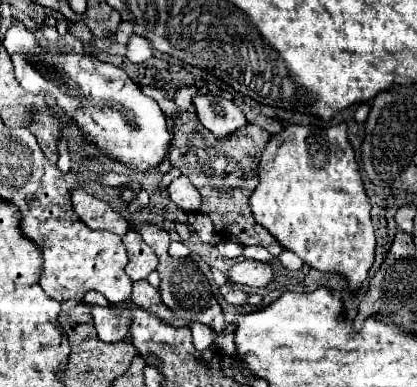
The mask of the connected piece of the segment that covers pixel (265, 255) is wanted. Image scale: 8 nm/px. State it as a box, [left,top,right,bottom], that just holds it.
[243,247,275,265]

